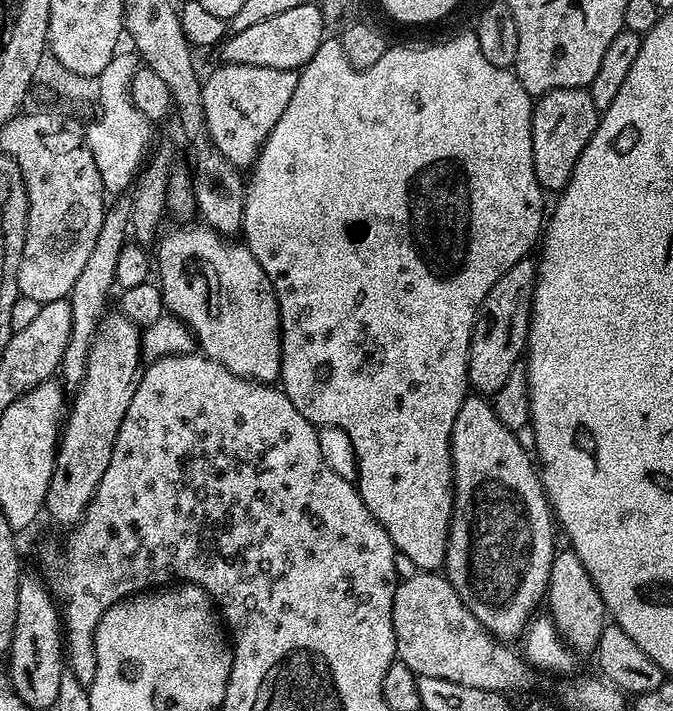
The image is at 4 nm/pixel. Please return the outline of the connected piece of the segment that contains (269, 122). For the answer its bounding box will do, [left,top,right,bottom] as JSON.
[202,63,299,170]

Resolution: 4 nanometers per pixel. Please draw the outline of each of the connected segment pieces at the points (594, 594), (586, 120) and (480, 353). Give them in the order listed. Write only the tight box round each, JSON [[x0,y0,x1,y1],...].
[[546,548,608,654],[532,88,601,194],[468,258,536,398]]

